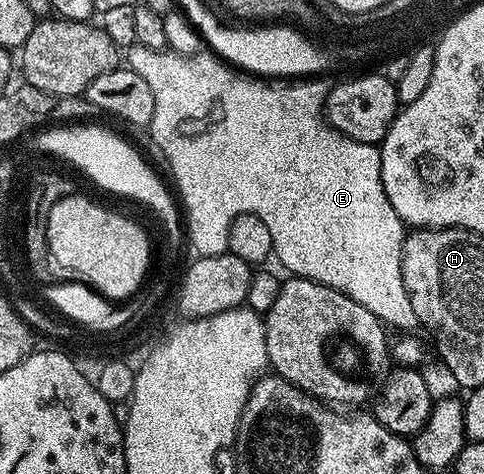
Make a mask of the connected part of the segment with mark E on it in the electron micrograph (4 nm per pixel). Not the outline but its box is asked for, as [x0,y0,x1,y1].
[127,43,418,331]

